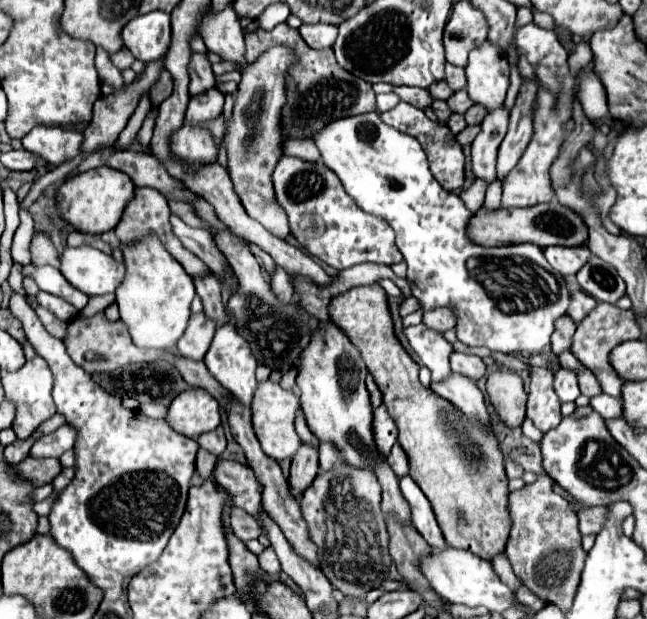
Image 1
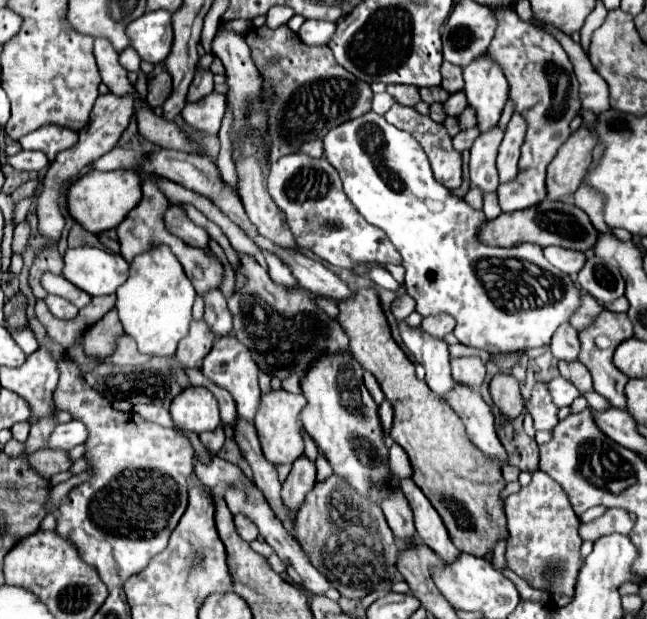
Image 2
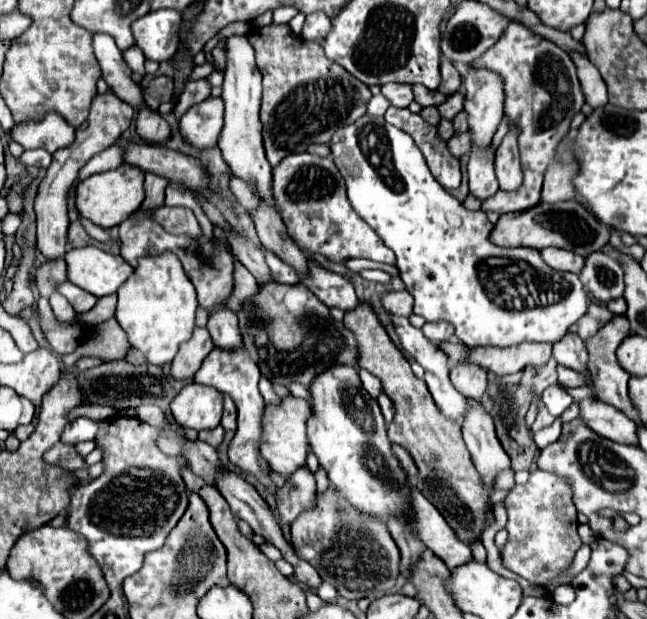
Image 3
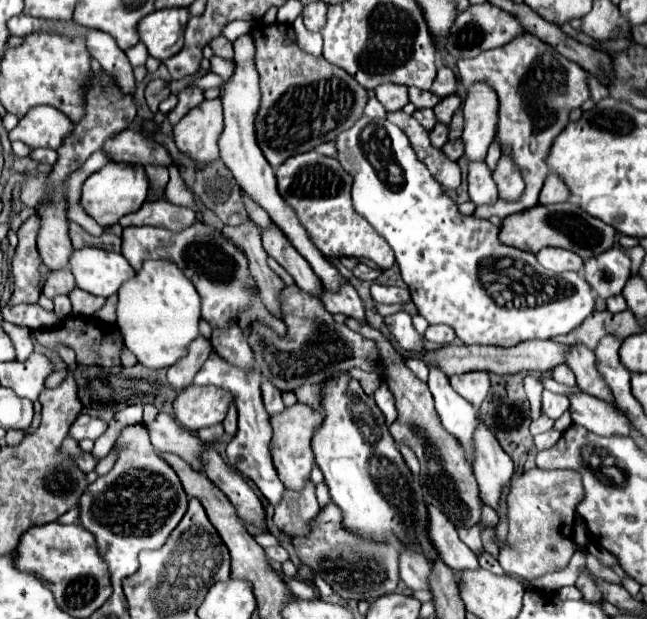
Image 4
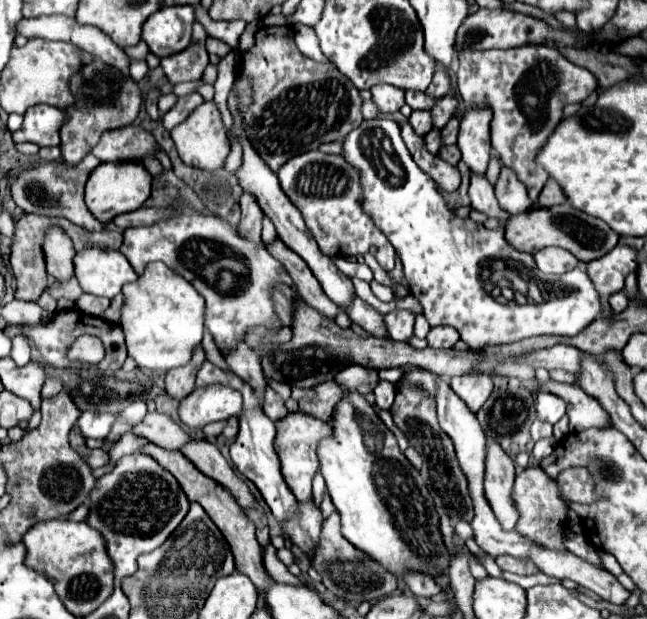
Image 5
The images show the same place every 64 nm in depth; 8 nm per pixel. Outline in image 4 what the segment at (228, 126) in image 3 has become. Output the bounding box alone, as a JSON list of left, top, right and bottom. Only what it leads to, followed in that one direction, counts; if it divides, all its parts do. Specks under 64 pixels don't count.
[218,33,346,292]

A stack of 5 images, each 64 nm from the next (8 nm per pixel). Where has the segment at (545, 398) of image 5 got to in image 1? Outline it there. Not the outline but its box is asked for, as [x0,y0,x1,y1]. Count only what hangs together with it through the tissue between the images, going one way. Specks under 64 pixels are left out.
[554,368,580,402]

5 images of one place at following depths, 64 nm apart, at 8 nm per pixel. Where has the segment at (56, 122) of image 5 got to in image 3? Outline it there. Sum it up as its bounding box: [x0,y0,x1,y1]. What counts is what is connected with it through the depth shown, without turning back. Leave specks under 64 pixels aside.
[10,112,74,154]

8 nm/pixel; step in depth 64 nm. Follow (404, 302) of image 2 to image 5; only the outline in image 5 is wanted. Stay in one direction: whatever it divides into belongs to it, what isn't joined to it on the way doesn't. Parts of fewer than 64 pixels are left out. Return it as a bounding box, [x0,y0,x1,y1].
[370,280,398,302]

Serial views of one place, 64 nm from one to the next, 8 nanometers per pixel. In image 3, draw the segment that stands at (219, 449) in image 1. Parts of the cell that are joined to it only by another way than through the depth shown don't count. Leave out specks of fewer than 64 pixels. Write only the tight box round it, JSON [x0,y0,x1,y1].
[198,426,224,448]

